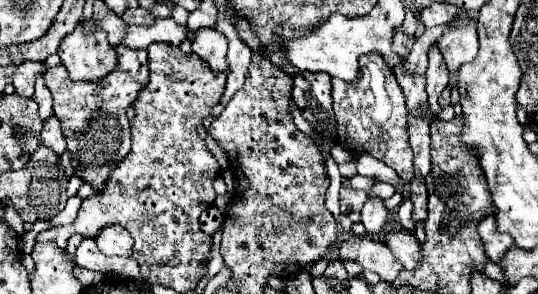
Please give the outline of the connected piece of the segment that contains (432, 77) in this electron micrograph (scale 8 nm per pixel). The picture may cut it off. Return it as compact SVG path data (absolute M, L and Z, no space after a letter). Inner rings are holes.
M433 45L433 49L429 49L429 67L427 67L427 95L429 95L429 103L431 103L431 111L437 115L439 113L439 95L441 91L447 87L449 83L449 71L445 69L445 61L441 57L441 51L437 45Z

